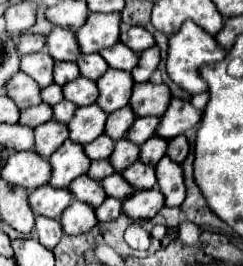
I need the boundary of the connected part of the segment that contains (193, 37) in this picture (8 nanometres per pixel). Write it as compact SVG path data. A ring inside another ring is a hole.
M187 20L179 32L175 32L171 38L169 38L169 50L167 50L167 74L169 78L181 88L185 90L187 94L195 96L195 94L201 94L207 90L207 84L201 80L197 68L201 64L211 64L211 62L221 62L225 58L225 50L219 48L219 44L215 42L213 36L209 36L207 32L203 32L197 24L193 24L191 20Z

